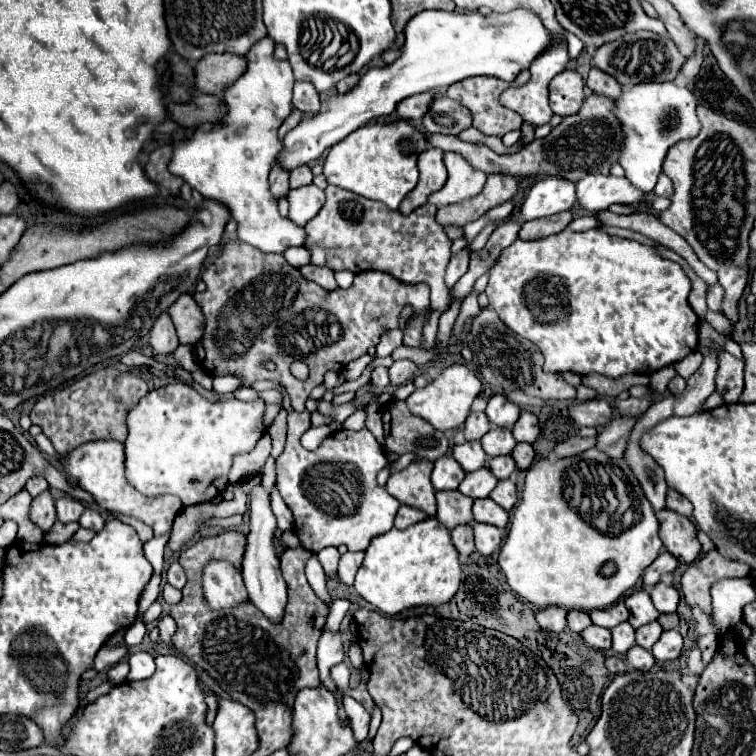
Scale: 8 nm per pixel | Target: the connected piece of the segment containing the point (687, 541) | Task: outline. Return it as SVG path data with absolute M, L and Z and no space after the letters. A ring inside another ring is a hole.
M658 510L656 518L660 520L660 538L666 550L680 562L692 564L700 556L700 542L694 524L674 510Z

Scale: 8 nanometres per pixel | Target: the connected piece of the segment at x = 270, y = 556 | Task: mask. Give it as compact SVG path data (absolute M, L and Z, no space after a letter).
M262 484L254 486L250 492L250 502L248 502L248 516L250 516L250 532L248 532L248 544L244 552L244 562L242 562L242 576L244 584L248 590L248 598L256 604L256 608L266 616L272 618L272 622L280 622L286 606L286 582L282 578L280 566L278 566L278 554L276 554L276 516L270 506L270 494Z

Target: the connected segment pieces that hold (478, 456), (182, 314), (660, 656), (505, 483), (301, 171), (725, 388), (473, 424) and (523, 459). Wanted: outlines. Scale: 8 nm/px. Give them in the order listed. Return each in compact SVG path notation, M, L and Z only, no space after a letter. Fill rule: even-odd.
M464 442L464 444L458 444L458 446L454 446L452 456L456 458L456 462L466 472L478 470L478 468L484 466L484 450L482 450L480 442Z
M182 294L170 308L168 308L172 322L176 326L178 342L194 346L204 334L204 314L194 300L192 294Z
M666 630L662 632L660 640L654 644L652 654L656 660L666 662L666 660L676 660L682 652L682 636L678 630Z
M500 480L496 484L496 488L492 490L490 498L500 504L504 510L512 510L512 506L518 500L518 492L516 492L516 484L512 480Z
M298 166L296 170L290 172L290 188L300 188L312 182L312 170L310 166Z
M726 350L718 354L718 362L720 370L716 372L716 392L727 404L737 403L744 388L744 364Z
M470 412L464 424L466 440L480 440L488 432L488 428L490 428L490 422L484 412Z
M524 442L516 444L516 448L512 450L512 458L516 460L516 466L520 470L526 470L532 464L532 460L534 460L534 448L532 448L532 444L524 444Z

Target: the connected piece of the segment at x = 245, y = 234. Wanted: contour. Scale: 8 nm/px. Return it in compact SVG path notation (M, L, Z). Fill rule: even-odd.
M262 38L246 54L248 70L224 92L228 114L214 130L196 130L192 138L174 148L170 172L182 176L206 200L216 200L230 210L238 224L238 238L262 252L284 254L290 246L304 244L304 230L280 216L278 202L270 194L268 174L282 150L276 132L292 112L294 76L290 64L274 60L274 40Z

